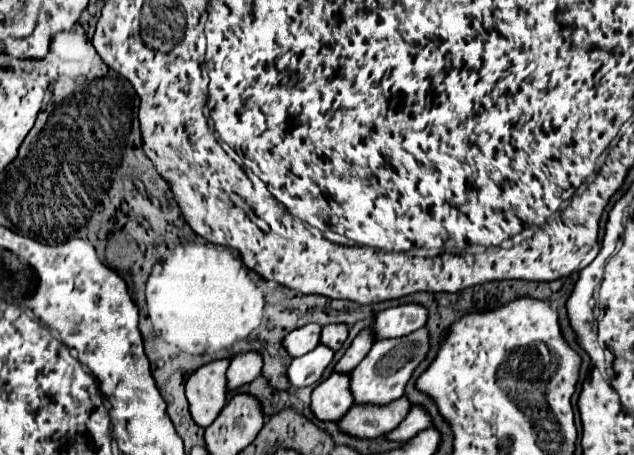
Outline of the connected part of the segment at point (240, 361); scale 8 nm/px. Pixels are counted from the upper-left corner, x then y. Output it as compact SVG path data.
M256 350L236 354L232 358L228 374L226 374L228 376L228 390L234 390L234 388L258 378L262 374L262 366L264 366L262 354Z

